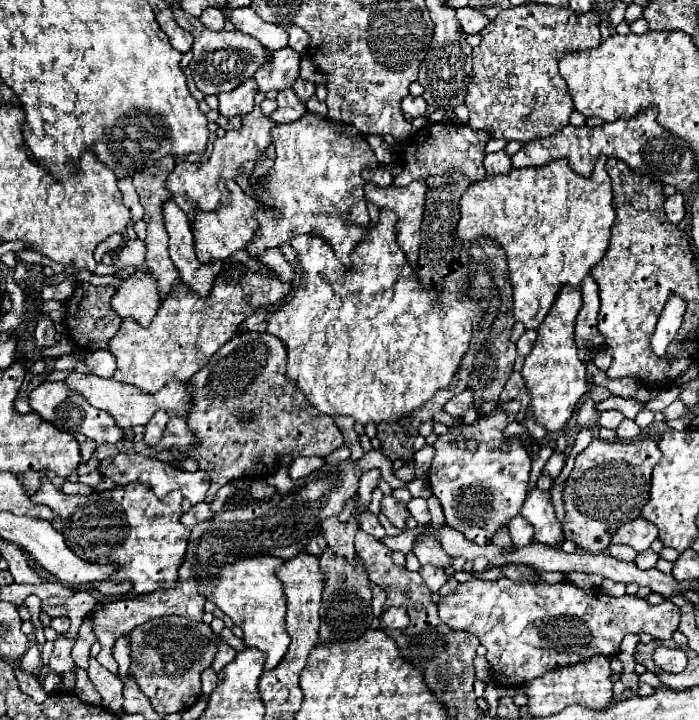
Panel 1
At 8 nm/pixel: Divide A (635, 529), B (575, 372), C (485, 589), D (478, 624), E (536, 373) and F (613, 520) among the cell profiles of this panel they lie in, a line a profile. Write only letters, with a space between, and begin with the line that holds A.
A
B E
C D
F

